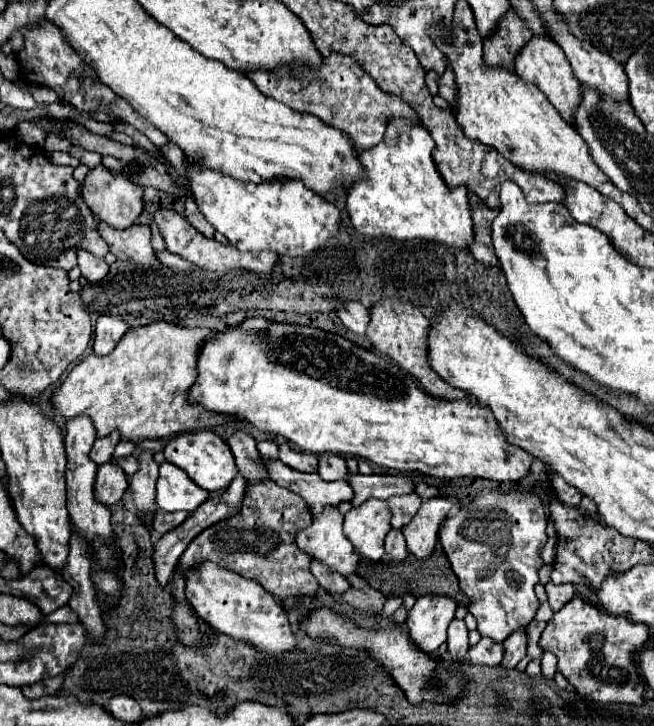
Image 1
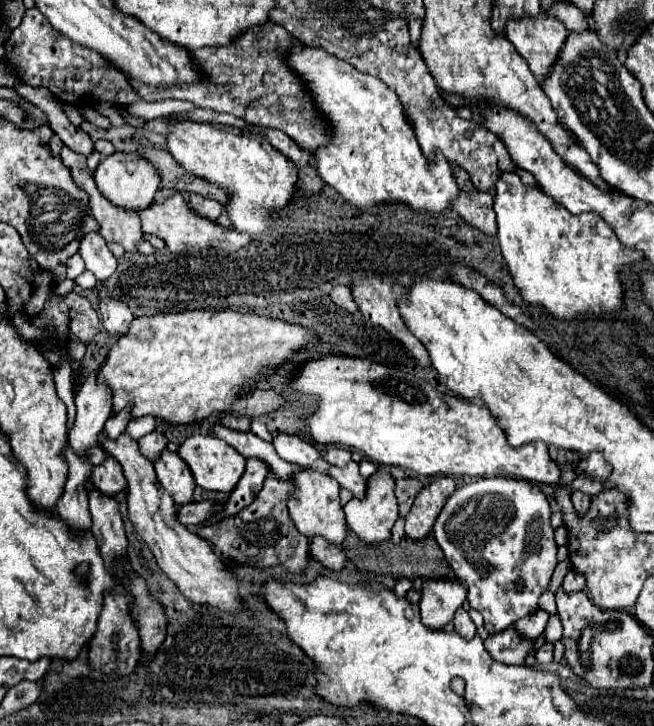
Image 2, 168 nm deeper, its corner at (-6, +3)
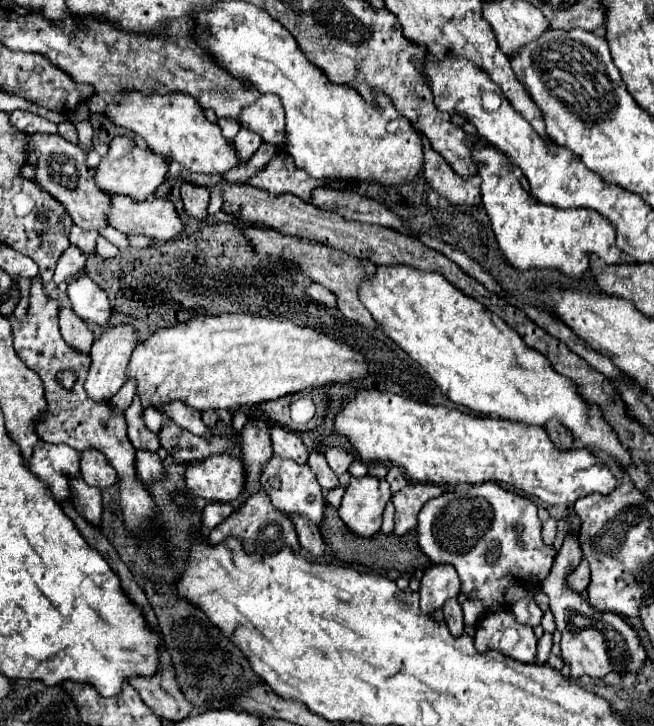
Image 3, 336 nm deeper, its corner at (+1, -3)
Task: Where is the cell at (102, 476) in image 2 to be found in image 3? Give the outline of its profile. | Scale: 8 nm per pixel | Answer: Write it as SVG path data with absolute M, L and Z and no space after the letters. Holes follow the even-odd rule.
M96 450L84 452L80 464L82 464L82 478L90 486L96 486L96 488L104 490L104 488L110 488L112 484L116 484L116 480L118 480L116 470Z

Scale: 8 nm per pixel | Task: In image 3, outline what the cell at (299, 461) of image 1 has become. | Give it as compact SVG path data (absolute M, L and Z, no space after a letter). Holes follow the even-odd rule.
M276 424L276 426L272 426L270 436L272 436L272 446L274 446L274 454L276 456L294 460L298 464L306 464L308 462L310 454L306 450L306 446L302 444L302 440L292 430Z

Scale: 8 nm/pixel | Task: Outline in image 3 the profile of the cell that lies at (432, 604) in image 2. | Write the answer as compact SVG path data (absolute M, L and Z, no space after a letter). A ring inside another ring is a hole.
M450 564L428 568L420 580L418 594L420 594L420 608L428 616L432 616L438 608L444 606L446 600L458 598L460 580L456 570Z

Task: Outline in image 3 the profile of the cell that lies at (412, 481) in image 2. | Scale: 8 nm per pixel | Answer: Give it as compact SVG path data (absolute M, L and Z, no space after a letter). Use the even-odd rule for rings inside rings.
M390 468L386 480L388 480L388 484L390 484L390 492L392 492L392 494L400 492L400 490L408 484L408 476L406 476L400 468Z

